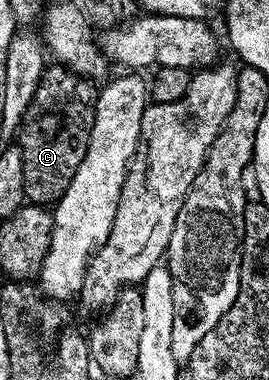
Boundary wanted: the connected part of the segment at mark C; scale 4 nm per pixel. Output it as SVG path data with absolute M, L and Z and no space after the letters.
M63 65L53 66L45 66L18 132L24 198L32 205L55 205L62 193L70 189L70 181L74 181L82 157L86 157L96 112L97 92L93 84Z

